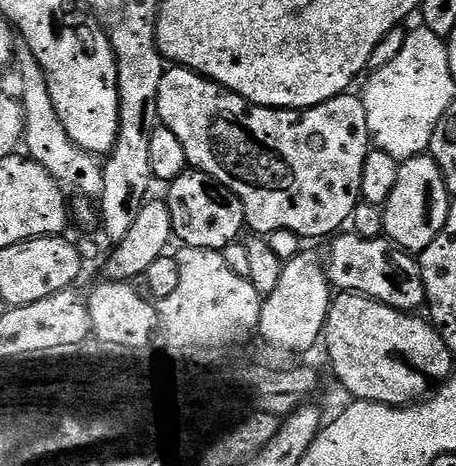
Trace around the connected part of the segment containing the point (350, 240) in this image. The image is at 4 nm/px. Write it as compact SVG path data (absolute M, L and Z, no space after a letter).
M354 233L336 234L330 243L327 259L325 255L325 270L336 292L364 295L366 299L375 299L408 313L424 306L419 264L412 252L402 251L386 237L367 238Z

